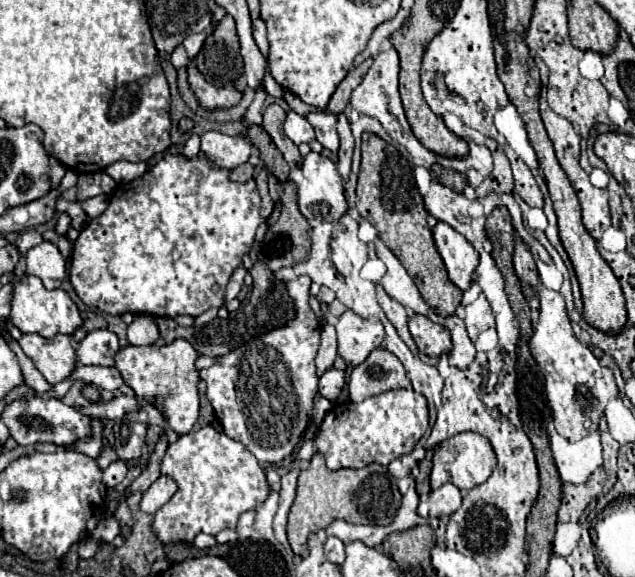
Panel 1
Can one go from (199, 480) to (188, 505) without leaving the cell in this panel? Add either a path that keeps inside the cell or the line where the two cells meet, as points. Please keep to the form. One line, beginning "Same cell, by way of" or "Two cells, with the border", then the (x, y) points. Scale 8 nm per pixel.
Same cell, by way of (195, 495)

